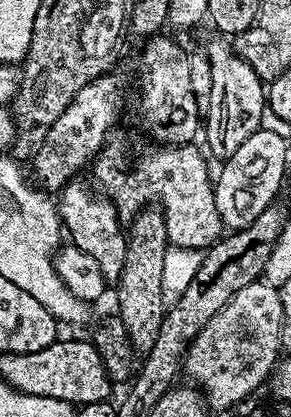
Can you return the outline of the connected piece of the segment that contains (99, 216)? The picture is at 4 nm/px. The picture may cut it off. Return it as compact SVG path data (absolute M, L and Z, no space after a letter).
M74 181L61 188L55 199L57 213L67 232L68 242L90 255L98 263L106 284L113 285L119 273L123 273L123 260L127 257L127 235L113 204L96 190L89 191L88 185L81 182Z

